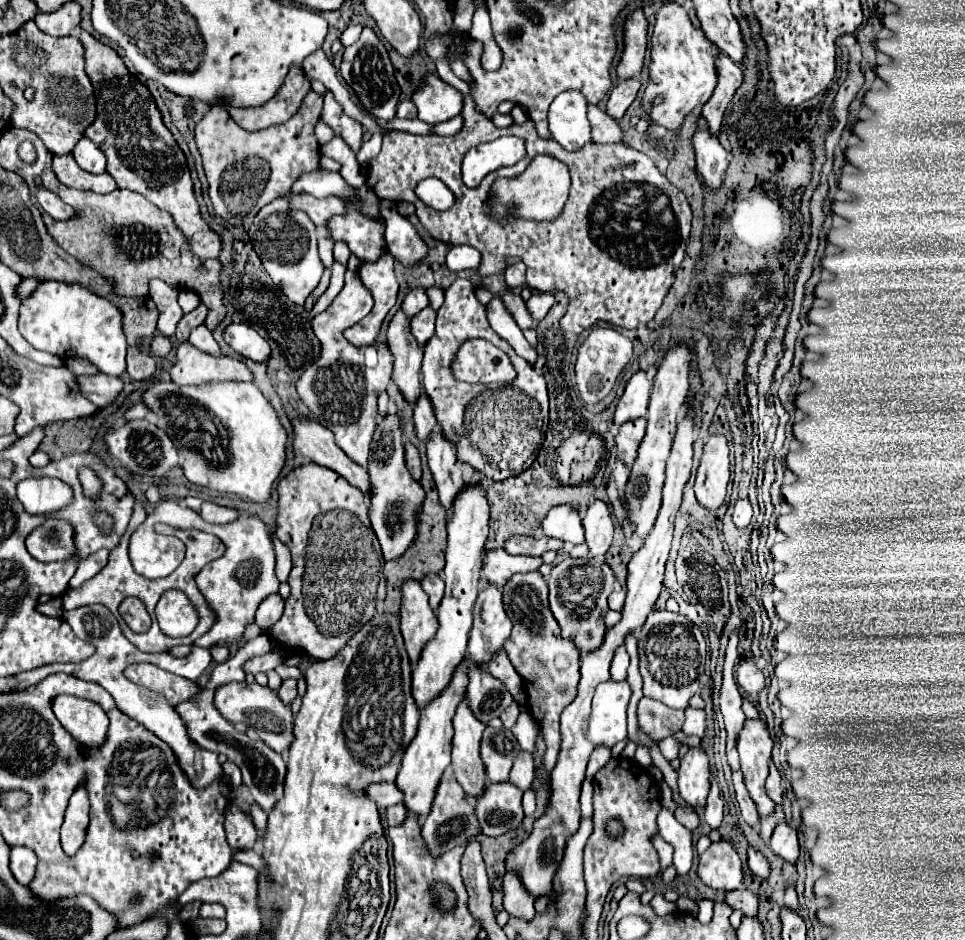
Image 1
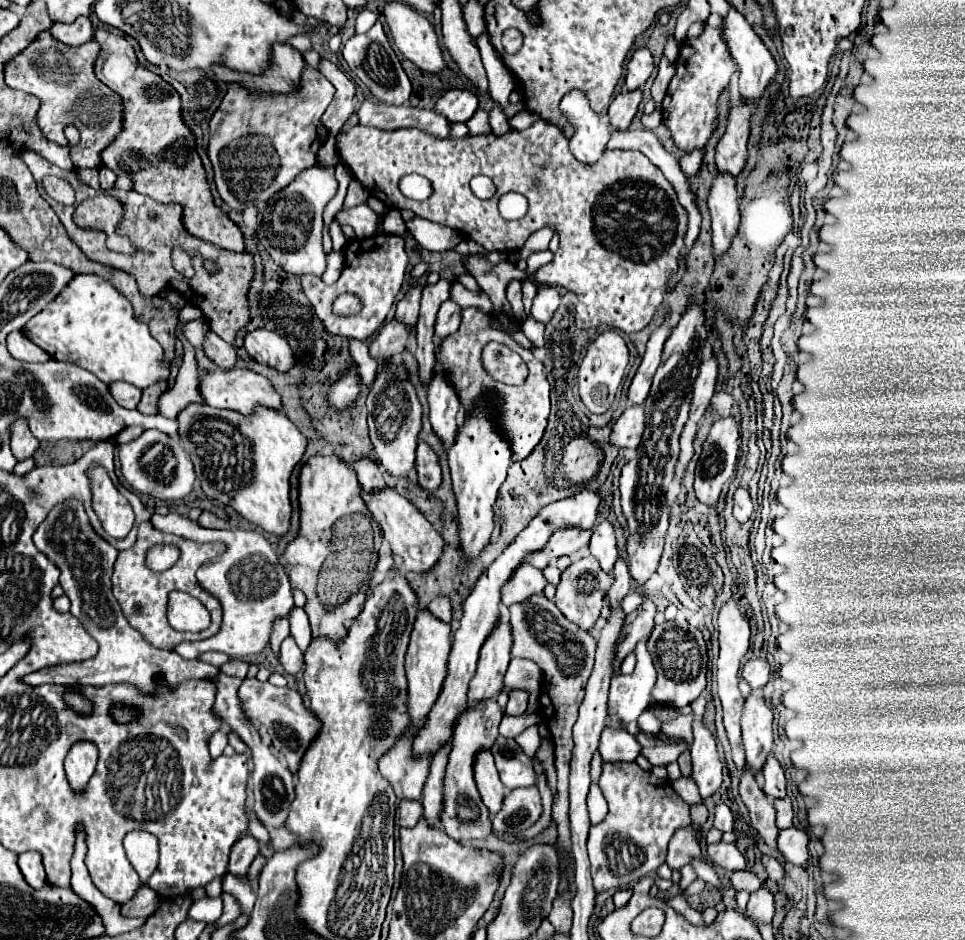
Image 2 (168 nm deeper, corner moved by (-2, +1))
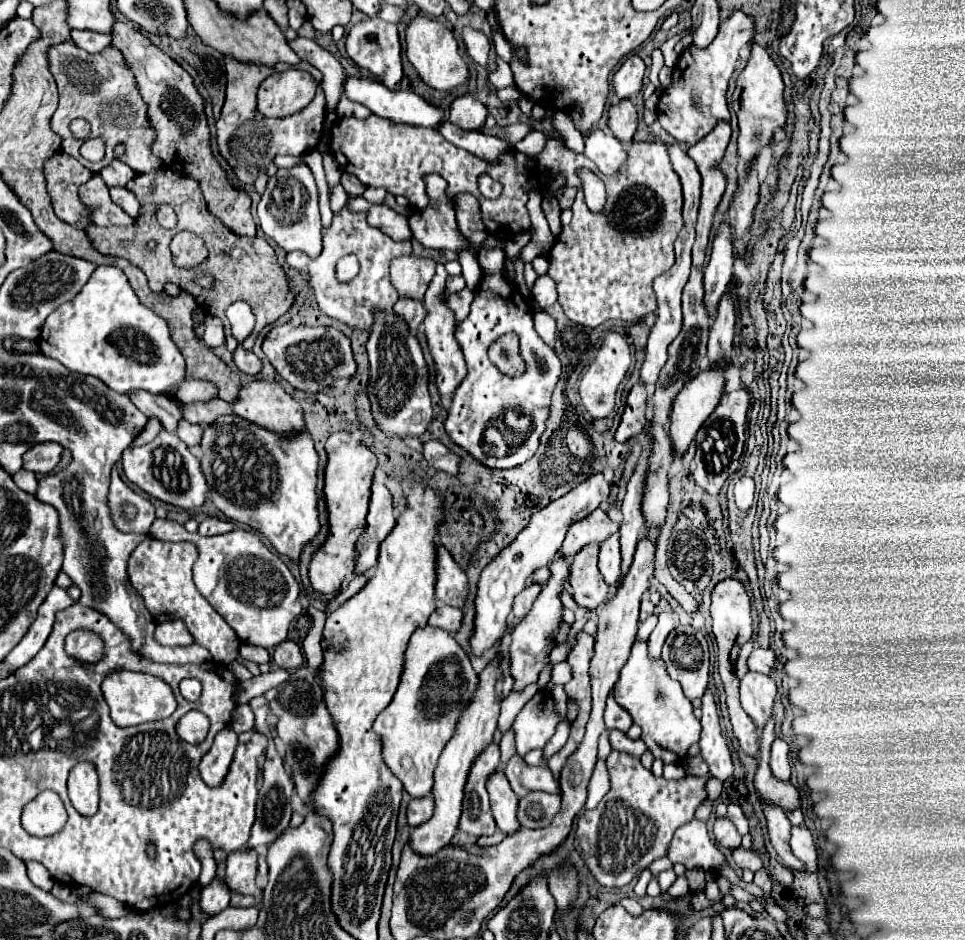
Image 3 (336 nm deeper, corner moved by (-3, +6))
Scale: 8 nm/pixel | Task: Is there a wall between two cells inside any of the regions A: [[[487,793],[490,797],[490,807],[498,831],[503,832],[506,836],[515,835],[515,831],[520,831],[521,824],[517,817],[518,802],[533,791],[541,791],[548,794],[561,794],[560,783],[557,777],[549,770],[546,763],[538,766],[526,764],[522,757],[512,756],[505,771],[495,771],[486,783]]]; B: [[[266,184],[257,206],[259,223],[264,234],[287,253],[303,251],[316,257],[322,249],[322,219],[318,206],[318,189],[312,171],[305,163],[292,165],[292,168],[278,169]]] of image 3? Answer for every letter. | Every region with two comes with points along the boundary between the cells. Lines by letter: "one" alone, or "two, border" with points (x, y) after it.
A: two, border (504, 772), (510, 788), (519, 798)
B: one

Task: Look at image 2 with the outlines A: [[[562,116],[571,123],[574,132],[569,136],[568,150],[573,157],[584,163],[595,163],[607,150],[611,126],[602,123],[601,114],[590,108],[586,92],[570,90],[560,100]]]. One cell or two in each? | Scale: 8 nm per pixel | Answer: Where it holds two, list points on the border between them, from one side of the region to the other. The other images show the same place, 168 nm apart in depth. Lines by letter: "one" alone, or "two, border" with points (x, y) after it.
A: one

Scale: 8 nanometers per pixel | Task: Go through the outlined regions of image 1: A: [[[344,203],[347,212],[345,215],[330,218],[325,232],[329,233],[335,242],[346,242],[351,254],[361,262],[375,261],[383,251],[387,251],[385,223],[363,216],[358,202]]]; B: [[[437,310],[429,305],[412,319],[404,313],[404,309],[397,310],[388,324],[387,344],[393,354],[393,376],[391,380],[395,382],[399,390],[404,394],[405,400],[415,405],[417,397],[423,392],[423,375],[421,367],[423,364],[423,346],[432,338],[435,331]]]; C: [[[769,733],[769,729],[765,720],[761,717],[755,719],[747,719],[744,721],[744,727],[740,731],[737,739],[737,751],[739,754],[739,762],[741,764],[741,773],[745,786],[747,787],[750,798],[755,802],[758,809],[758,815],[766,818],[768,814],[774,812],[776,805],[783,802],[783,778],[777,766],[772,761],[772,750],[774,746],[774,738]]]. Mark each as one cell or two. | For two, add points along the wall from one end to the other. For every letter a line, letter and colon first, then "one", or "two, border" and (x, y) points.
A: one
B: two, border (411, 319), (410, 331), (422, 347)
C: two, border (771, 762), (768, 765), (768, 774), (764, 787), (766, 794), (777, 804)

